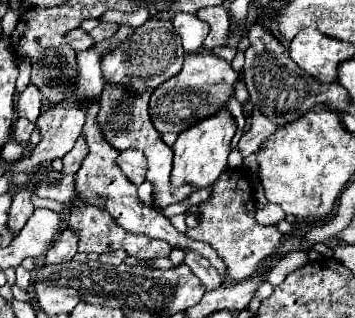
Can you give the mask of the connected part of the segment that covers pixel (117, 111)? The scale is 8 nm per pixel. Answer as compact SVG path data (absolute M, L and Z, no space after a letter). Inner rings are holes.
M105 87L103 95L99 97L99 113L97 113L97 123L103 131L105 141L115 147L117 151L125 149L139 149L147 157L147 175L145 179L153 183L155 191L155 205L171 205L171 203L181 203L189 199L191 193L199 191L199 187L191 187L189 183L183 187L171 187L171 163L173 163L173 149L161 139L161 135L155 131L147 105L149 105L151 91L143 91L143 95L131 95L131 91L123 91L123 87Z

